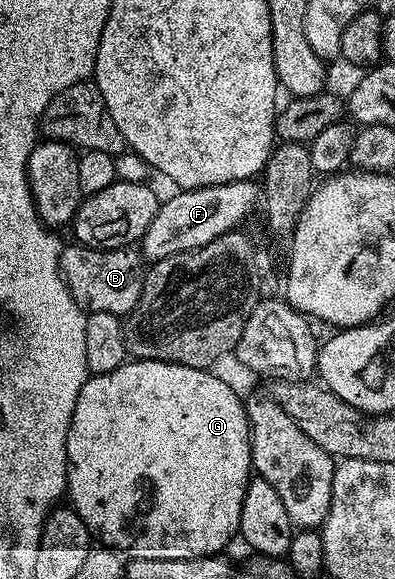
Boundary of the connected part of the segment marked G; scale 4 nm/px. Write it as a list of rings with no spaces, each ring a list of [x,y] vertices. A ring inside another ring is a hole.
[[[128,360],[123,365],[113,368],[113,372],[105,372],[104,374],[91,374],[87,382],[81,388],[81,392],[77,396],[77,404],[73,408],[73,420],[69,424],[69,432],[67,433],[67,487],[66,493],[71,496],[70,505],[79,513],[81,520],[86,524],[88,530],[102,545],[110,546],[112,550],[122,550],[124,554],[131,558],[144,558],[145,560],[189,560],[190,558],[200,558],[201,556],[209,556],[210,554],[218,554],[226,551],[226,546],[230,544],[231,537],[234,539],[239,533],[239,517],[241,516],[241,504],[245,500],[245,492],[247,484],[253,477],[253,467],[251,465],[251,433],[249,432],[249,424],[247,423],[247,408],[242,397],[235,395],[235,390],[227,382],[222,382],[217,375],[211,374],[210,369],[198,370],[197,368],[189,368],[181,364],[173,364],[172,362],[154,362],[153,360]]]

